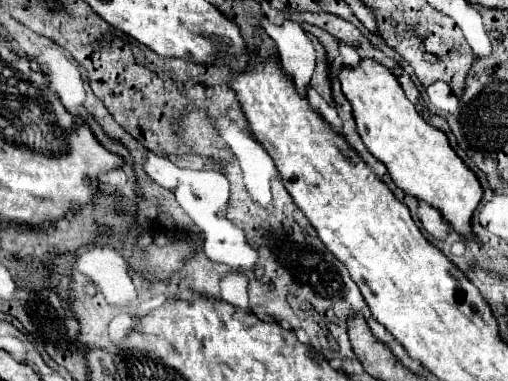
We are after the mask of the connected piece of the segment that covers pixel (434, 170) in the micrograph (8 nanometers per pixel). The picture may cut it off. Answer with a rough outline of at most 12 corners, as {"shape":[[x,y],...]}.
{"shape":[[366,58],[340,78],[362,142],[394,184],[460,234],[474,172]]}

